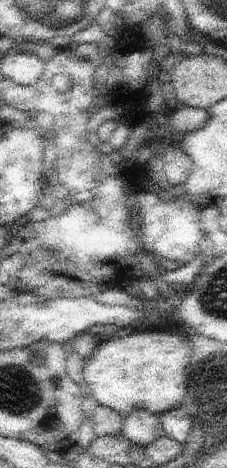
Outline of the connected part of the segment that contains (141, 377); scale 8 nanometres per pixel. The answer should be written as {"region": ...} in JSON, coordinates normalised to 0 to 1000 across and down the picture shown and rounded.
{"region":[[[736,701],[577,709],[542,722],[467,722],[370,782],[370,816],[401,829],[396,861],[480,870],[555,891],[595,874],[648,874],[674,885],[714,887],[793,868],[828,835],[837,724],[789,709]]]}

